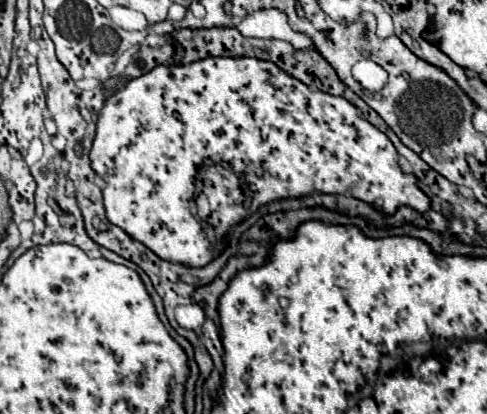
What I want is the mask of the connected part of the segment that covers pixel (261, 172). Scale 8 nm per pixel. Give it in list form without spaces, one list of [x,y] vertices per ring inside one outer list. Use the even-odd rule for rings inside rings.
[[[242,56],[242,58],[206,58],[206,60],[198,60],[198,62],[184,64],[184,66],[156,66],[148,74],[130,80],[124,86],[124,90],[114,92],[106,100],[104,108],[100,110],[98,130],[96,130],[94,146],[90,152],[90,160],[92,160],[94,172],[104,180],[102,192],[104,192],[106,218],[114,226],[118,226],[126,234],[130,234],[134,240],[148,246],[158,258],[186,264],[190,268],[206,266],[214,258],[218,258],[226,248],[226,240],[228,240],[226,236],[228,236],[232,226],[244,222],[262,204],[270,204],[270,202],[282,200],[282,198],[300,198],[300,196],[310,196],[314,192],[322,192],[322,194],[352,192],[354,198],[374,206],[376,210],[380,210],[388,216],[392,216],[400,206],[408,206],[420,214],[430,210],[430,196],[426,196],[420,190],[418,178],[414,174],[402,172],[400,162],[398,162],[398,152],[396,152],[394,144],[390,142],[390,138],[384,132],[380,132],[376,126],[372,126],[366,118],[362,118],[356,106],[352,106],[348,100],[344,100],[340,96],[310,90],[306,84],[302,84],[300,80],[294,80],[290,74],[280,70],[274,62],[264,62],[264,60],[248,58],[248,56]],[[376,200],[382,200],[382,206],[376,206]]]

